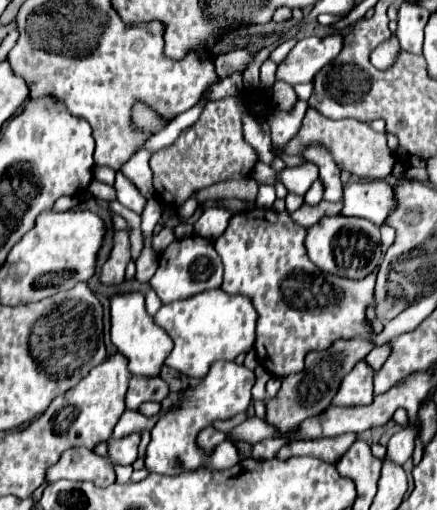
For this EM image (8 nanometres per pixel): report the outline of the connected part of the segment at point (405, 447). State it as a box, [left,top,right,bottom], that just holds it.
[386,427,416,465]

